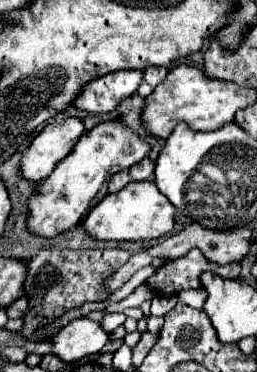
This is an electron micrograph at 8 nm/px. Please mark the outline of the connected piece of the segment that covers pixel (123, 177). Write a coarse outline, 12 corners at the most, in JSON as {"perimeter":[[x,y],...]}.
{"perimeter":[[129,171],[109,181],[109,193],[119,193],[129,181]]}

